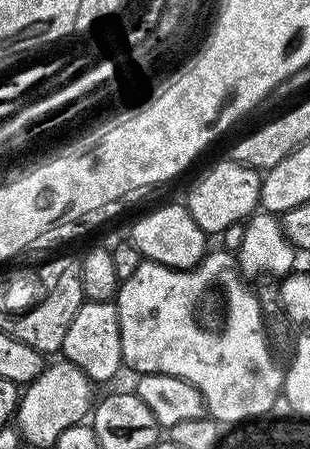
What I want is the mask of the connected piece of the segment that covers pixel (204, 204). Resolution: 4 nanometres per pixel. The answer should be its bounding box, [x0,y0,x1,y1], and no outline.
[187,159,261,235]

